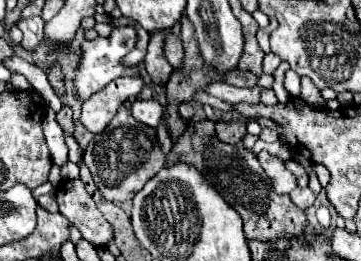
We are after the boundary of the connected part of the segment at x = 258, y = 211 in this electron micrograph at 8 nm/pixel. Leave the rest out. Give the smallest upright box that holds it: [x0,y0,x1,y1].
[166,119,306,241]

